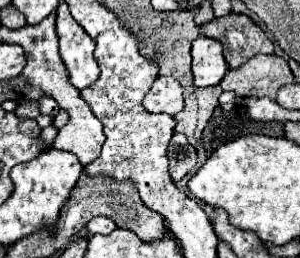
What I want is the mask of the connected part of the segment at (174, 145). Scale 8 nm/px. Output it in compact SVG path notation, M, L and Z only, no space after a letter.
M174 133L168 145L168 161L170 161L170 177L172 181L180 181L186 173L190 173L196 165L196 151L186 141L186 135Z

